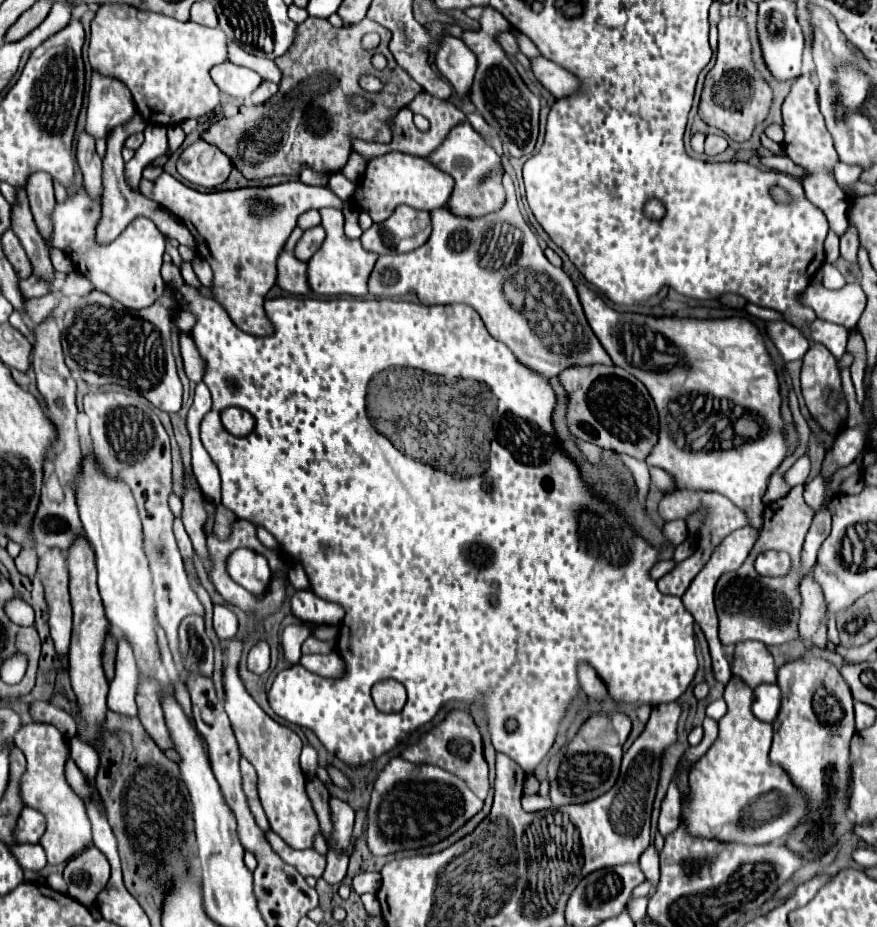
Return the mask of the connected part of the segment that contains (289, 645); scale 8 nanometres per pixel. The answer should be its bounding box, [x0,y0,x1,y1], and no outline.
[282,624,314,664]

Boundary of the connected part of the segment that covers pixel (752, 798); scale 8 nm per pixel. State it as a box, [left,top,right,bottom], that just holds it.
[680,676,804,846]

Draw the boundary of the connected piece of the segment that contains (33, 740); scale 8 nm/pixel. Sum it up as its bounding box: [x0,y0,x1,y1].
[14,722,92,866]

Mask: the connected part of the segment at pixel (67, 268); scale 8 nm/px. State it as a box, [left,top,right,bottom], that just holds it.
[50,248,74,274]

